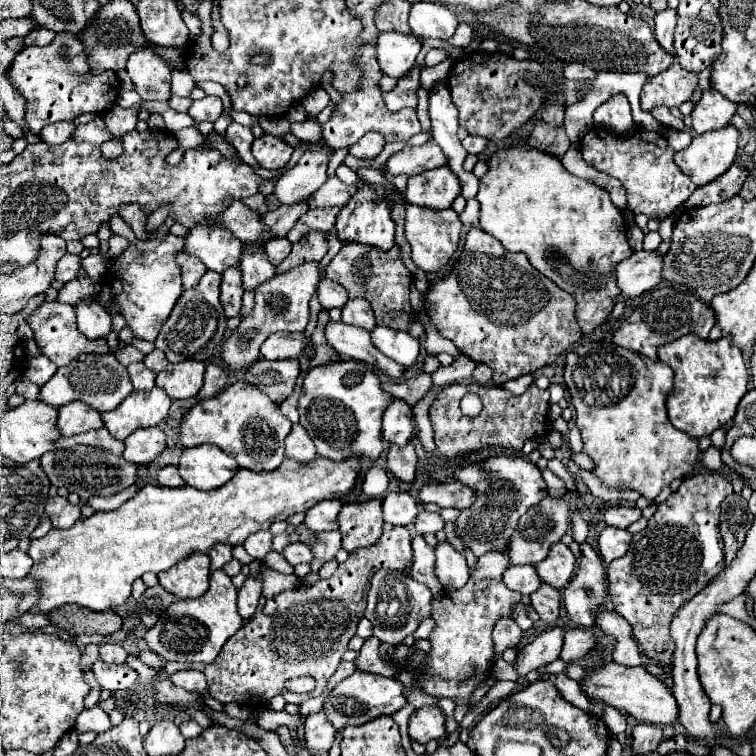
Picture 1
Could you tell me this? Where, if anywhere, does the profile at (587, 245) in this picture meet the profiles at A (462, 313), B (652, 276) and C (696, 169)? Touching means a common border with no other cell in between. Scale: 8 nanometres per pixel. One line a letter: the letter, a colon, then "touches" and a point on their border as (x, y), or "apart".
A: touches (537, 271)
B: touches (616, 272)
C: apart

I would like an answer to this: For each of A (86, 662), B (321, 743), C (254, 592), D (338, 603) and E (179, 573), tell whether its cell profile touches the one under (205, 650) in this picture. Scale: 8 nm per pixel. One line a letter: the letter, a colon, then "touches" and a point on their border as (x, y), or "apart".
A: apart
B: apart
C: touches (237, 608)
D: touches (220, 651)
E: touches (200, 595)

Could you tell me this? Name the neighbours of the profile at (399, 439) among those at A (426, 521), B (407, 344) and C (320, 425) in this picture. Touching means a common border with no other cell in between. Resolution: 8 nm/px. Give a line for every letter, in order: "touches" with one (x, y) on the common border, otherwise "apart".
A: apart
B: apart
C: touches (381, 423)

